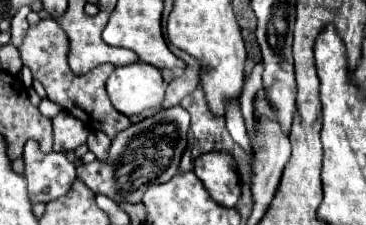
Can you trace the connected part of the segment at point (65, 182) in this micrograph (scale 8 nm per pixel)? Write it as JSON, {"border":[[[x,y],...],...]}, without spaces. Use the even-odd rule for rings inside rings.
{"border":[[[29,140],[29,144],[25,144],[23,162],[23,176],[27,178],[31,204],[47,204],[55,198],[65,196],[73,180],[77,178],[75,166],[65,152],[51,152],[45,156],[35,140]]]}

